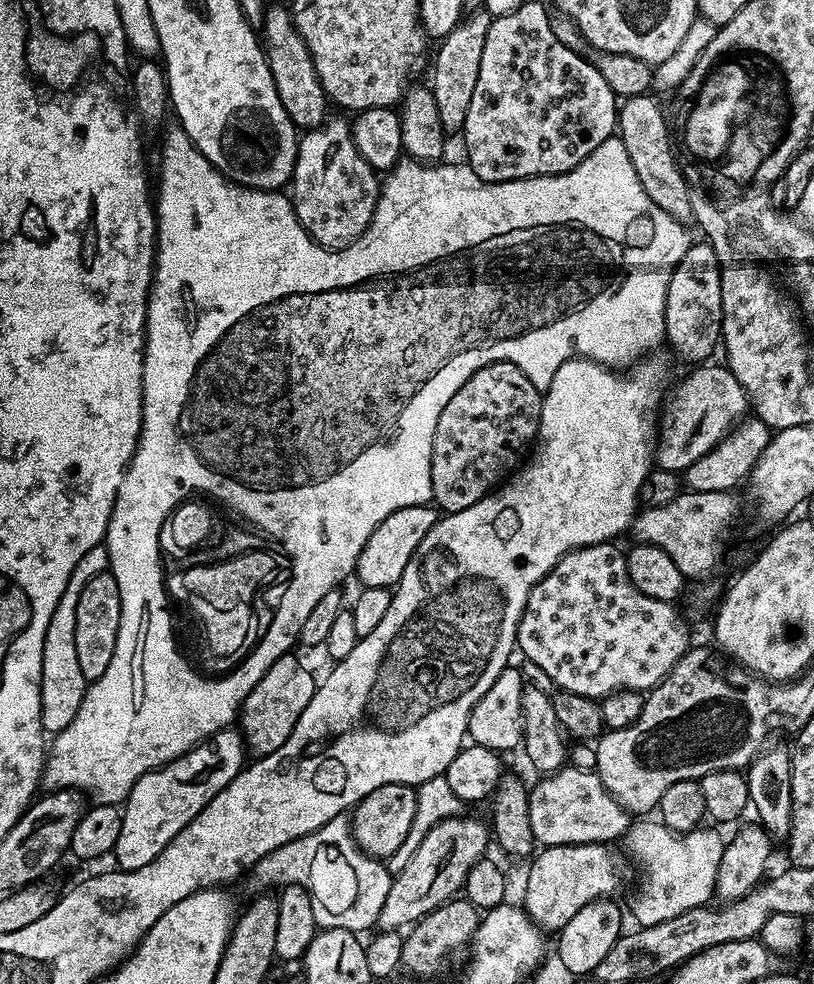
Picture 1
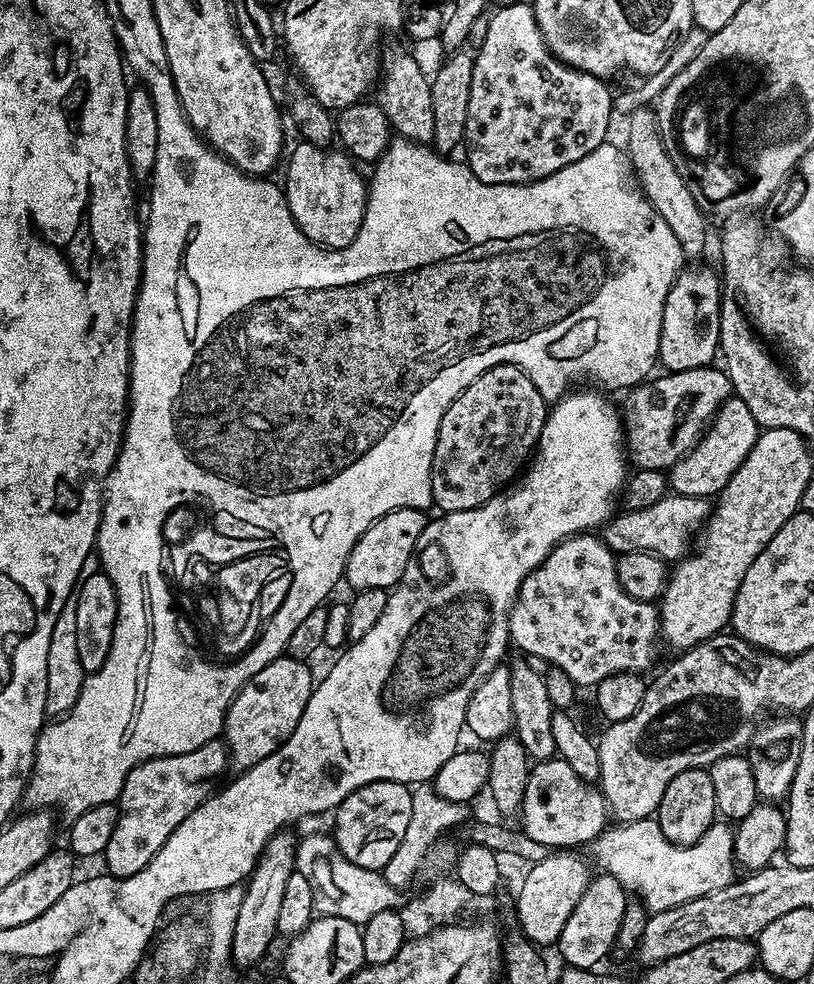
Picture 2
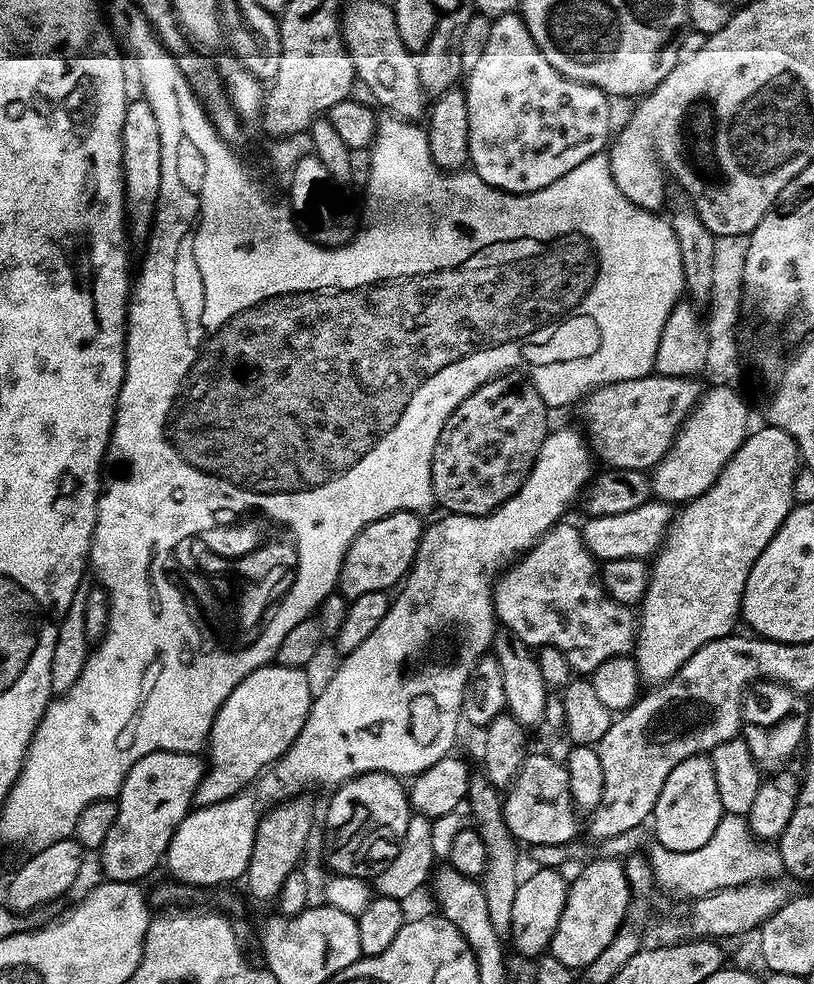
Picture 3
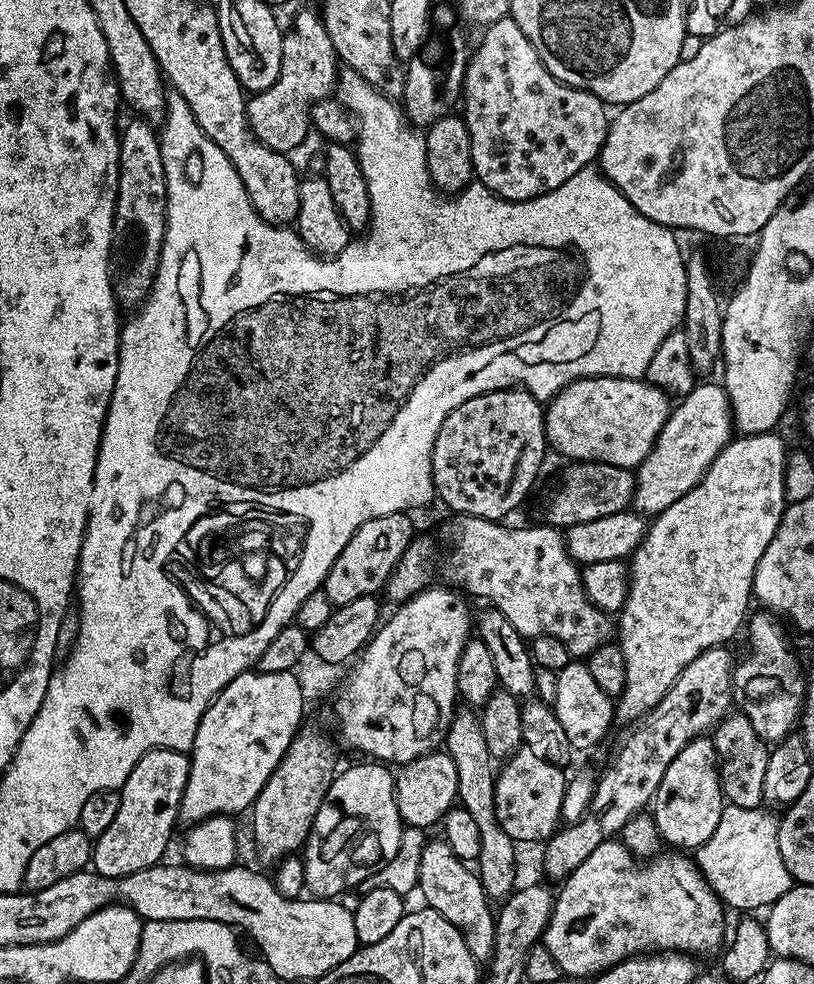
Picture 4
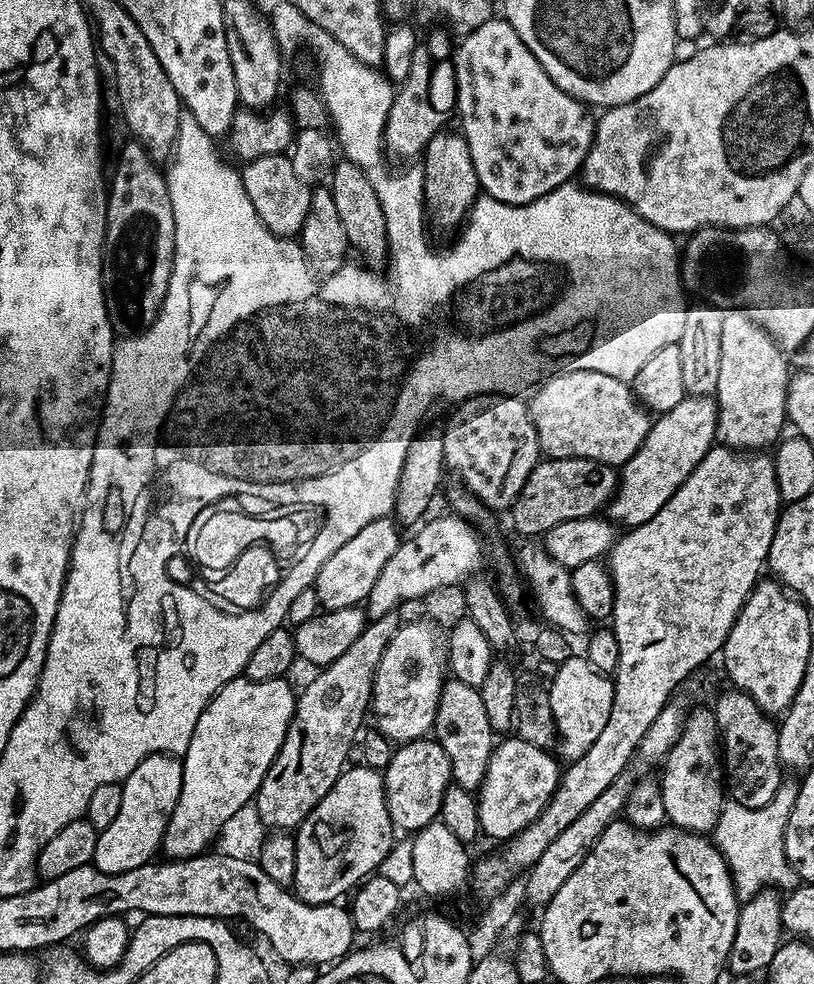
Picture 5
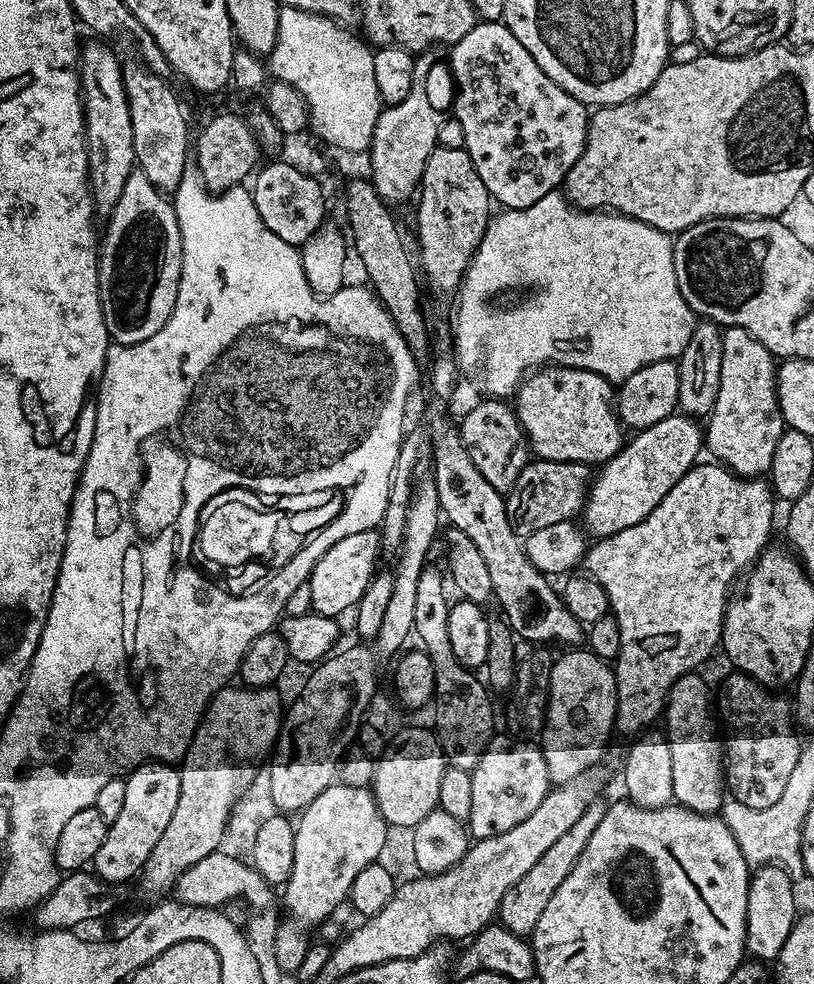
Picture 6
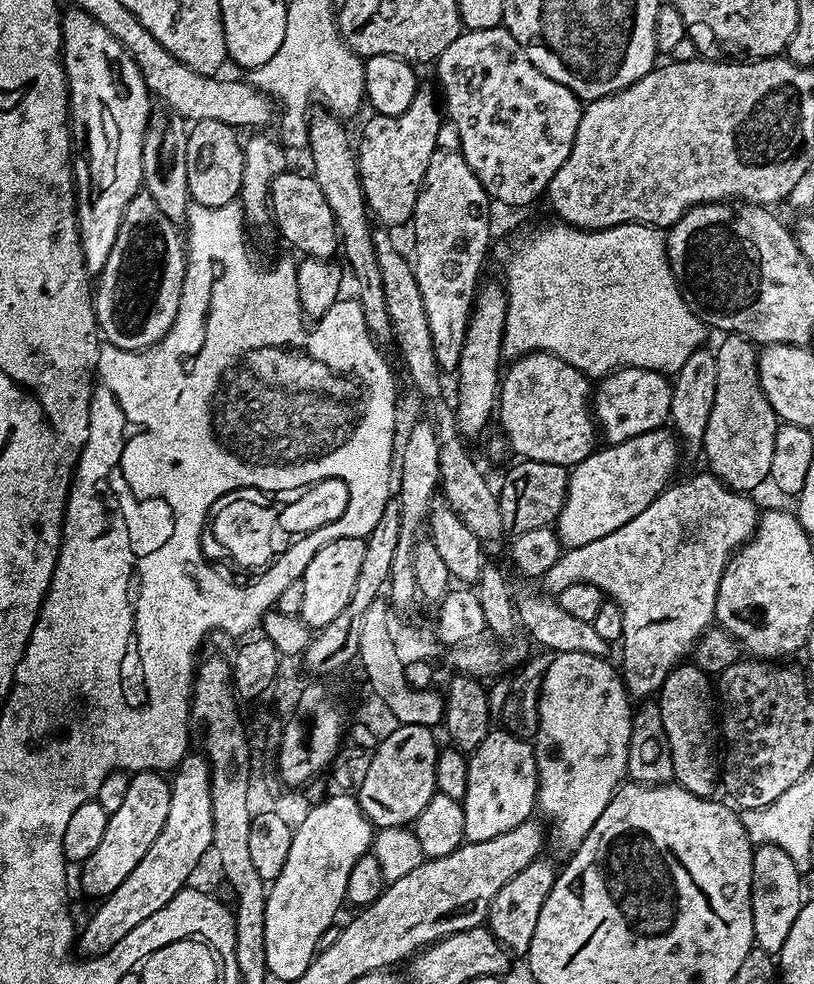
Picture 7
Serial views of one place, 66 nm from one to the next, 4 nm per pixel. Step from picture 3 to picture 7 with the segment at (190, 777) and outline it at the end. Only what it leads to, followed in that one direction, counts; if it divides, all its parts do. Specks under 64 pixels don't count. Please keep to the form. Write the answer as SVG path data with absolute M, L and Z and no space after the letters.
M156 770L137 772L129 779L126 798L118 810L110 813L108 825L102 837L102 842L83 863L79 865L80 888L88 896L103 898L109 896L122 882L126 882L130 870L142 862L142 854L150 850L154 838L162 830L166 822L166 814L170 814L171 783L163 780L161 773Z

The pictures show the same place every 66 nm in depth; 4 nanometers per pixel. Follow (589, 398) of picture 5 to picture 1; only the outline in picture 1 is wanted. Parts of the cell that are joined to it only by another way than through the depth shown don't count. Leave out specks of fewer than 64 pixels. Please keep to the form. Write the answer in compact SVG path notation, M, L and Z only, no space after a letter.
M704 362L696 368L671 393L672 405L668 417L663 417L658 428L658 443L654 448L655 463L662 470L683 473L698 458L710 454L724 437L745 419L750 408L746 390L739 384L731 370L723 363Z

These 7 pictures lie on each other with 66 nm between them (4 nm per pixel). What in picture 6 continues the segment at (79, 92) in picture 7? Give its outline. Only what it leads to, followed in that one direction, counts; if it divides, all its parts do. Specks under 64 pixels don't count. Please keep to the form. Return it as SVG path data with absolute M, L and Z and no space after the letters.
M96 42L100 44L83 45L82 51L78 56L78 75L80 78L80 90L82 93L82 103L84 106L84 138L88 145L88 182L92 193L92 203L95 211L101 214L107 214L112 211L114 202L118 202L118 194L122 194L122 186L126 186L126 178L134 170L134 157L132 155L132 131L130 130L130 110L128 109L128 99L126 98L126 90L124 89L124 70L121 61L116 61L116 56L107 48L107 43Z

